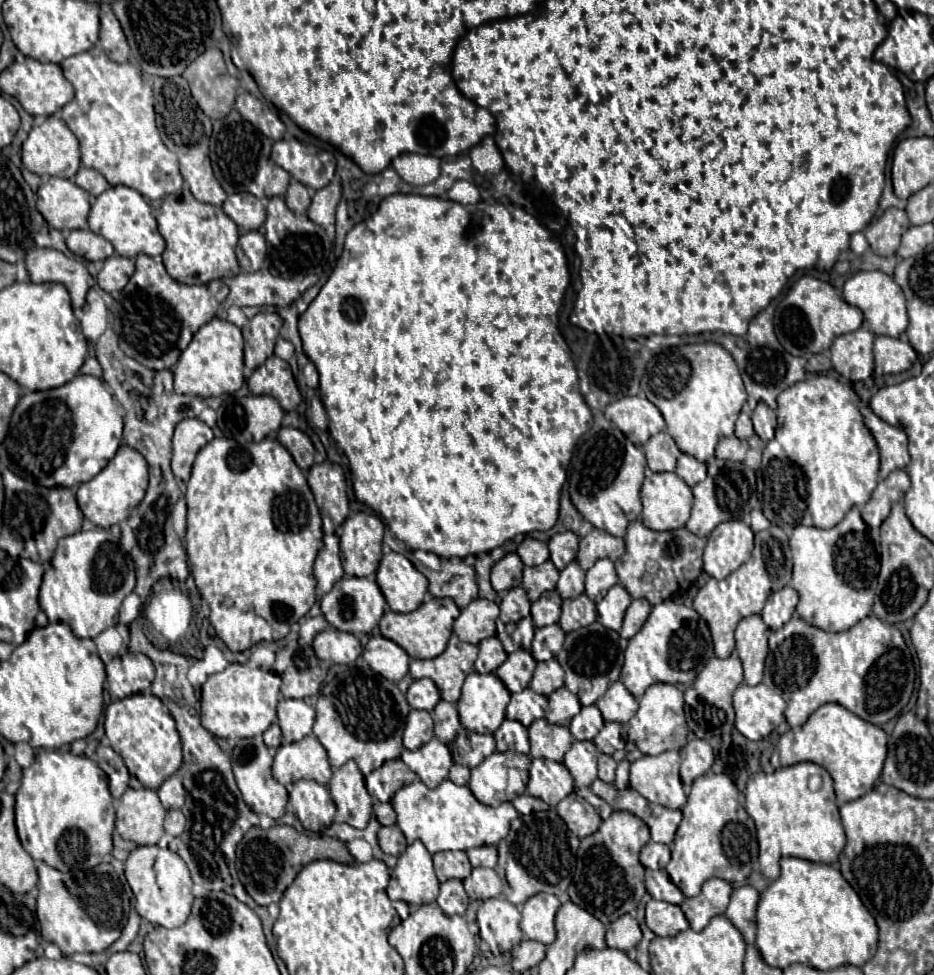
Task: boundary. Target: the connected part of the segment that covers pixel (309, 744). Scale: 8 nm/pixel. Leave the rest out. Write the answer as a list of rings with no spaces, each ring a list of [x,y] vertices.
[[[308,734],[300,742],[282,744],[274,756],[272,774],[280,784],[290,784],[300,778],[316,780],[318,784],[328,784],[332,768],[324,746],[314,734]]]

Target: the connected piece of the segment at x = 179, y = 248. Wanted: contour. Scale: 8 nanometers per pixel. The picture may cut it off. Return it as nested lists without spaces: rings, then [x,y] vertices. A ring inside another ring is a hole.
[[[186,184],[180,192],[174,192],[162,200],[156,212],[158,230],[166,240],[166,250],[162,254],[166,272],[182,284],[206,284],[216,278],[236,276],[240,272],[236,260],[238,226],[222,212],[220,206],[198,202]]]

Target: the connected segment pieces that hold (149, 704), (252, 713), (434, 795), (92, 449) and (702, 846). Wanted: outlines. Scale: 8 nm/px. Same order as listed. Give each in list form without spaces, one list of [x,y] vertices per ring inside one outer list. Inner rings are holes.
[[[132,694],[122,700],[114,700],[104,712],[106,738],[114,752],[118,752],[130,773],[132,788],[150,788],[158,790],[160,784],[176,774],[182,764],[182,746],[180,736],[174,726],[174,718],[160,698],[154,694]]]
[[[230,664],[226,670],[208,676],[200,692],[202,726],[218,738],[252,738],[264,734],[276,718],[280,694],[280,676],[252,668],[248,664]]]
[[[414,780],[412,784],[408,784],[406,788],[400,788],[394,798],[392,798],[392,808],[396,812],[396,824],[400,826],[400,830],[406,836],[406,842],[412,844],[414,840],[422,840],[426,850],[430,854],[442,852],[442,850],[468,850],[474,846],[486,846],[486,844],[498,844],[510,830],[510,822],[518,816],[518,812],[514,810],[514,806],[510,802],[502,802],[500,806],[492,808],[492,806],[484,806],[480,804],[474,794],[470,792],[468,786],[458,786],[452,780],[442,780],[438,788],[428,788],[426,784],[422,784],[420,780]]]
[[[78,374],[64,386],[46,392],[24,394],[16,404],[10,422],[10,432],[4,440],[4,446],[12,462],[12,472],[22,478],[34,478],[40,486],[48,488],[52,486],[72,488],[82,482],[88,482],[108,464],[108,460],[116,454],[120,444],[122,444],[122,416],[118,412],[118,406],[112,394],[106,390],[104,382],[96,376],[86,374]]]
[[[706,772],[694,780],[688,802],[682,808],[682,822],[672,842],[672,860],[666,866],[670,880],[684,896],[696,896],[708,878],[722,878],[744,884],[758,862],[758,840],[754,820],[738,802],[738,788],[726,774]]]

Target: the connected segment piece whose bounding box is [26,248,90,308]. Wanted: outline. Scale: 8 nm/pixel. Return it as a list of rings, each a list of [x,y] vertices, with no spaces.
[[[30,248],[26,252],[26,268],[34,284],[58,282],[64,284],[74,308],[82,308],[88,294],[90,274],[86,266],[74,258],[64,256],[54,248]]]

